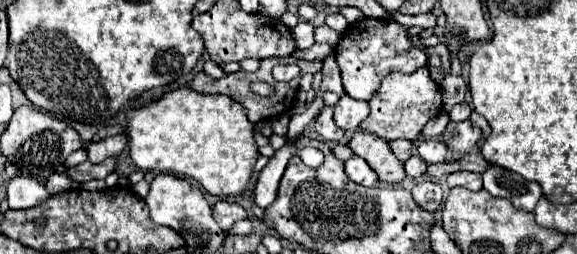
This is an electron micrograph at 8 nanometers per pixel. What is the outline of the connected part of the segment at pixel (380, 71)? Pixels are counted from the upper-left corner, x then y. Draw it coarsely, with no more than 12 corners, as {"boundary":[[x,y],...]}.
{"boundary":[[350,24],[336,46],[348,96],[370,100],[386,74],[412,74],[428,56],[406,26]]}

